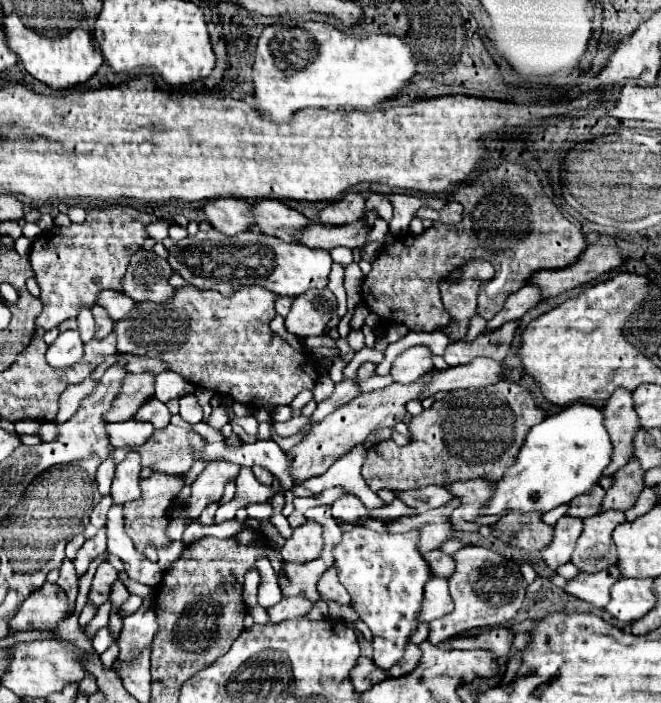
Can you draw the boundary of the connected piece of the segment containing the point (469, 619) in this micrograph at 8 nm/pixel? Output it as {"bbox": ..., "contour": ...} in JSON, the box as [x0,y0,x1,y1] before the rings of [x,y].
{"bbox":[428,546,526,644],"contour":[[[464,546],[454,554],[454,560],[456,570],[450,576],[450,594],[454,598],[456,608],[450,614],[430,622],[428,640],[432,644],[440,644],[472,628],[504,626],[516,616],[524,602],[526,590],[522,588],[522,572],[516,562],[482,546]]]}

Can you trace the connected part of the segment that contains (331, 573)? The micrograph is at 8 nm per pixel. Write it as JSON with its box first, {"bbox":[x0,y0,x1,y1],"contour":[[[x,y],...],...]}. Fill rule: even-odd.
{"bbox":[318,566,350,604],"contour":[[[332,566],[330,570],[326,570],[326,574],[318,580],[318,592],[320,592],[326,600],[336,600],[338,604],[350,604],[350,596],[348,596],[348,594],[340,594],[336,566]]]}

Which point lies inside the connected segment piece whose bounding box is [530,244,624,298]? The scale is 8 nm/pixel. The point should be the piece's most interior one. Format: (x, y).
(596, 259)

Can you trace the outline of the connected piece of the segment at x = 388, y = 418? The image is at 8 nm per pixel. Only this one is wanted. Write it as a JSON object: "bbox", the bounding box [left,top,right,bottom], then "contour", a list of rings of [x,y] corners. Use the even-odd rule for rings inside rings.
{"bbox":[288,372,432,480],"contour":[[[428,372],[410,384],[393,382],[383,389],[360,394],[352,402],[336,408],[322,422],[312,424],[310,432],[302,438],[302,442],[288,452],[290,462],[292,462],[292,478],[294,480],[306,480],[306,478],[312,478],[312,476],[320,476],[340,456],[344,456],[348,450],[366,442],[370,432],[380,430],[380,428],[396,426],[400,422],[400,418],[404,418],[404,414],[406,414],[406,402],[418,399],[431,379],[432,374]]]}

